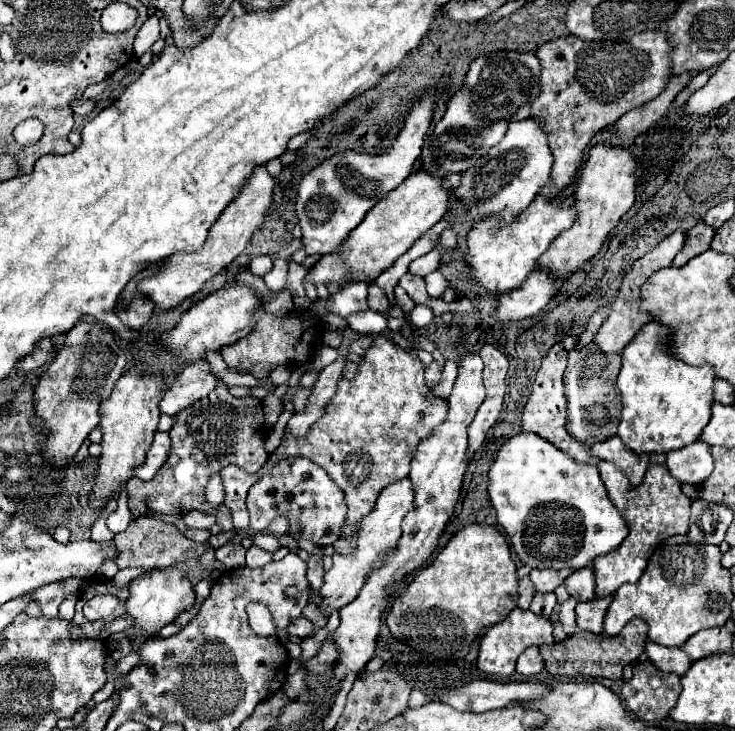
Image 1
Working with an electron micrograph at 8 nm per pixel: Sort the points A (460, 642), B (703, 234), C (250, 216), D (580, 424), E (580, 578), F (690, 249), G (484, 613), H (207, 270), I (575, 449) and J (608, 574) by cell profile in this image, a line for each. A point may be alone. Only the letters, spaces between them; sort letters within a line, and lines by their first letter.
A G
B F
C H
D
E
I
J

